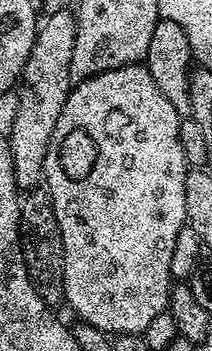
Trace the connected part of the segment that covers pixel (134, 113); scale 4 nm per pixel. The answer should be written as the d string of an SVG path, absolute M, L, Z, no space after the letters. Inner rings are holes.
M142 64L123 65L119 69L110 69L98 73L96 77L86 77L78 82L67 94L60 118L48 143L48 153L43 165L45 188L51 194L51 202L57 215L57 223L61 227L61 239L65 251L65 301L76 313L78 320L84 325L97 327L108 335L142 335L145 327L157 319L157 315L168 312L167 300L171 297L171 260L175 254L175 244L179 233L187 220L185 207L185 183L189 172L189 162L179 142L179 123L181 115L165 99L165 95L151 82L149 71Z

